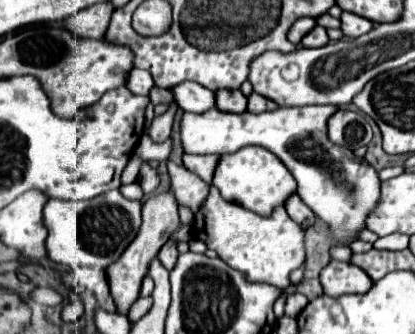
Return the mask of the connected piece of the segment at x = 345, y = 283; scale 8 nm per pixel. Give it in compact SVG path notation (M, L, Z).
M330 260L330 264L322 270L320 282L324 294L328 296L344 296L344 294L364 294L374 284L372 278L352 262Z

